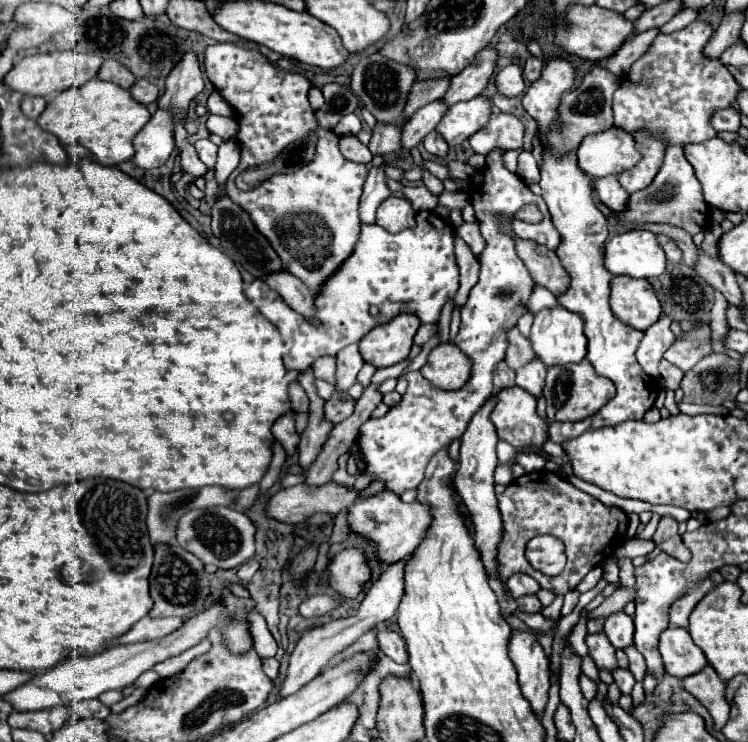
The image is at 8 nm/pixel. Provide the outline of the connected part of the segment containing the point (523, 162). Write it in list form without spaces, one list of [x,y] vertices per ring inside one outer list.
[[[521,152],[519,154],[519,168],[517,168],[517,174],[519,178],[531,186],[531,184],[537,184],[537,178],[539,178],[539,168],[537,168],[537,162],[533,158],[531,152]]]

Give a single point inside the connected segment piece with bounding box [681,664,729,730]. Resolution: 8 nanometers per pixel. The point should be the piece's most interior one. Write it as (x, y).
(706, 686)

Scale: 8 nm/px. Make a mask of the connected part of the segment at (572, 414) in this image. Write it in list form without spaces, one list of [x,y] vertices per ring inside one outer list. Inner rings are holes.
[[[581,360],[577,364],[565,364],[565,366],[551,366],[547,370],[547,382],[543,388],[543,396],[547,400],[547,418],[553,420],[581,420],[585,416],[591,416],[601,406],[605,406],[615,394],[615,386],[599,376],[589,360]]]

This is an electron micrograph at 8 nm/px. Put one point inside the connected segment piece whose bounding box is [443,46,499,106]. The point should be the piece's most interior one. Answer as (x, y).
(473, 80)

